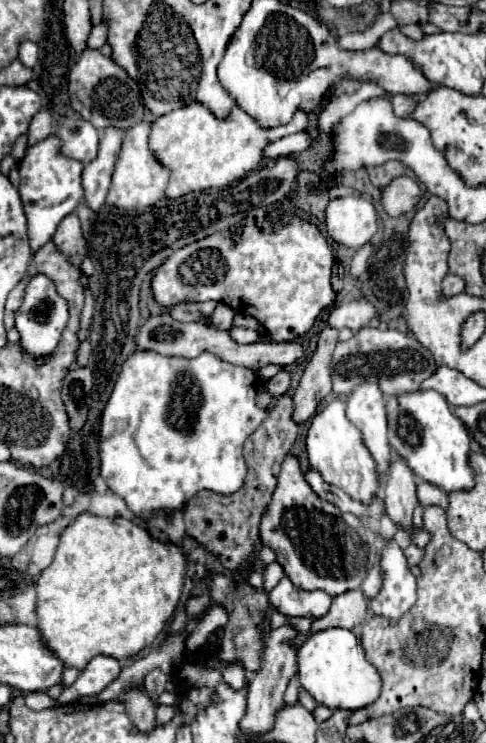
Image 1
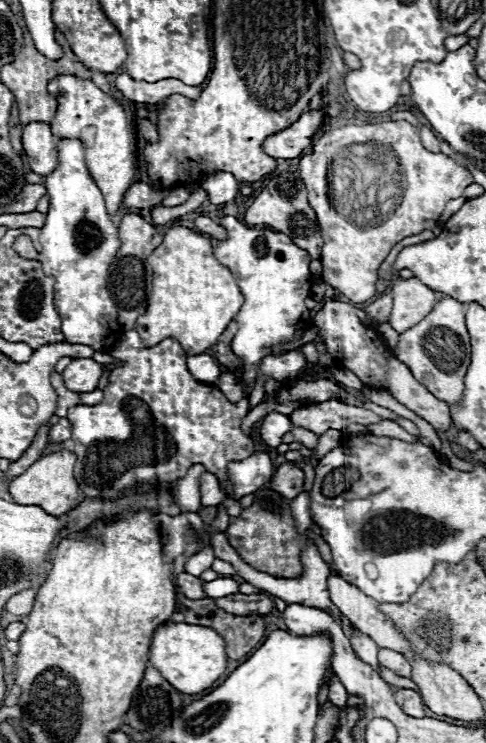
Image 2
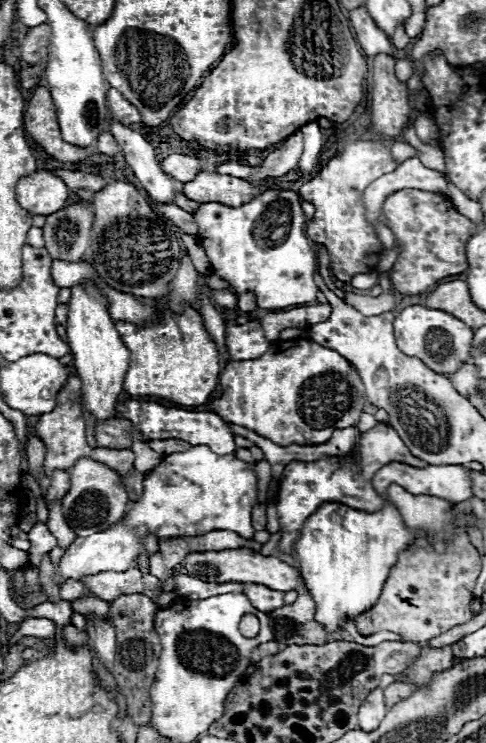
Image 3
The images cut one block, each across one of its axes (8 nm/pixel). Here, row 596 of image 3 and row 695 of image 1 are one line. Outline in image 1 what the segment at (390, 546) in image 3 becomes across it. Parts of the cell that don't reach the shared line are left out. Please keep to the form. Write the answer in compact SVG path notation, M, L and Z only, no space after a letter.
M330 628L314 632L298 650L298 680L318 704L328 708L358 710L372 704L380 696L380 674L366 660L360 638L346 628Z

